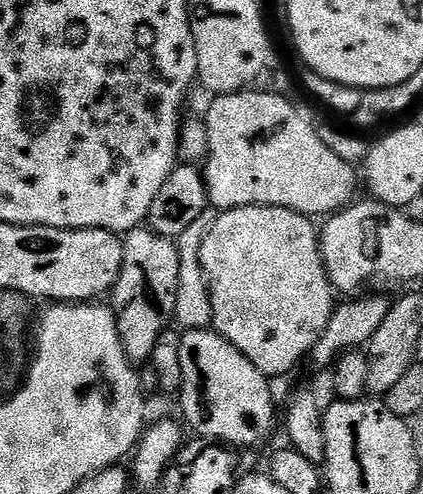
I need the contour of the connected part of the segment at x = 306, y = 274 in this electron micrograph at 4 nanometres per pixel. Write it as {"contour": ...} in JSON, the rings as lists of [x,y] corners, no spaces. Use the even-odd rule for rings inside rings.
{"contour":[[[244,206],[220,211],[203,240],[201,263],[211,296],[212,329],[239,348],[270,380],[291,373],[312,355],[335,309],[335,291],[325,271],[319,230],[313,222],[310,215],[287,208]]]}

